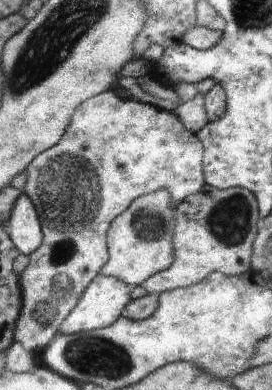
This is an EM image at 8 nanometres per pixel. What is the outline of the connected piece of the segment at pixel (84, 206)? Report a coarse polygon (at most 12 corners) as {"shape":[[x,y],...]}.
{"shape":[[113,91],[27,170],[45,242],[16,341],[112,326],[132,288],[100,274],[133,201],[203,186],[204,146]]}

